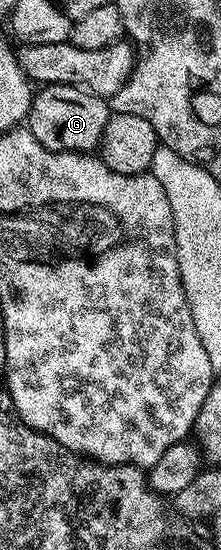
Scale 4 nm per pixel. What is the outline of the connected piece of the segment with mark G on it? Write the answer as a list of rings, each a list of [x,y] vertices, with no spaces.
[[[48,84],[34,93],[25,124],[33,138],[50,152],[91,154],[102,145],[108,115],[109,104],[104,97],[82,92],[73,86]]]

